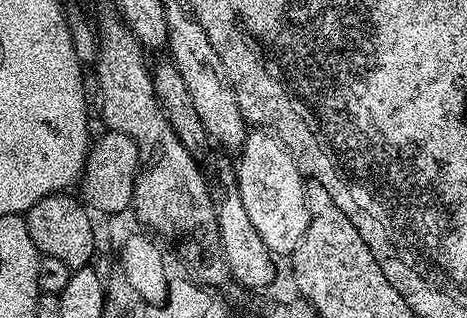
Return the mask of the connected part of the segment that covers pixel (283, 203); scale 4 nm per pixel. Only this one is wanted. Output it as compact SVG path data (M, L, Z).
M255 129L248 134L237 159L237 186L241 205L245 205L249 221L253 221L253 229L257 229L257 234L261 241L265 241L272 256L290 256L301 237L305 237L305 229L309 229L303 172L274 134L263 129Z

